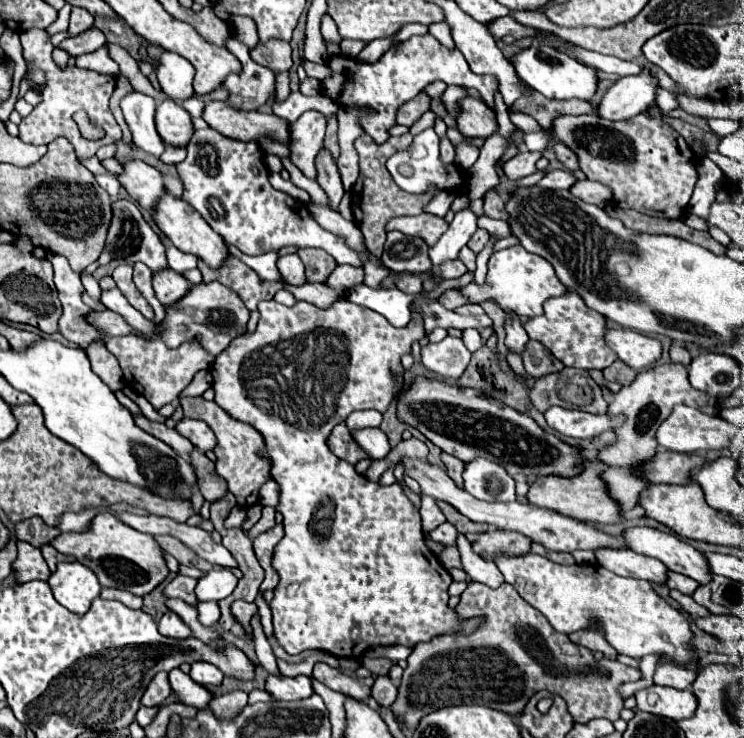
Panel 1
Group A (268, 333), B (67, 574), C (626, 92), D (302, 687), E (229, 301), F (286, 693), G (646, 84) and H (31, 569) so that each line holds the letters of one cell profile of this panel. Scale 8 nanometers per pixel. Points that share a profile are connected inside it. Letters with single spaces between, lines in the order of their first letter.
A
B
C G
D F
E
H

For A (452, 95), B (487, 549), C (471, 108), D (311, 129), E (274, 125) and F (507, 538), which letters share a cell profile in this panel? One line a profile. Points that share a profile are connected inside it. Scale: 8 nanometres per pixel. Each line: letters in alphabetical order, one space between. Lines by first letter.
A
B F
C
D
E

